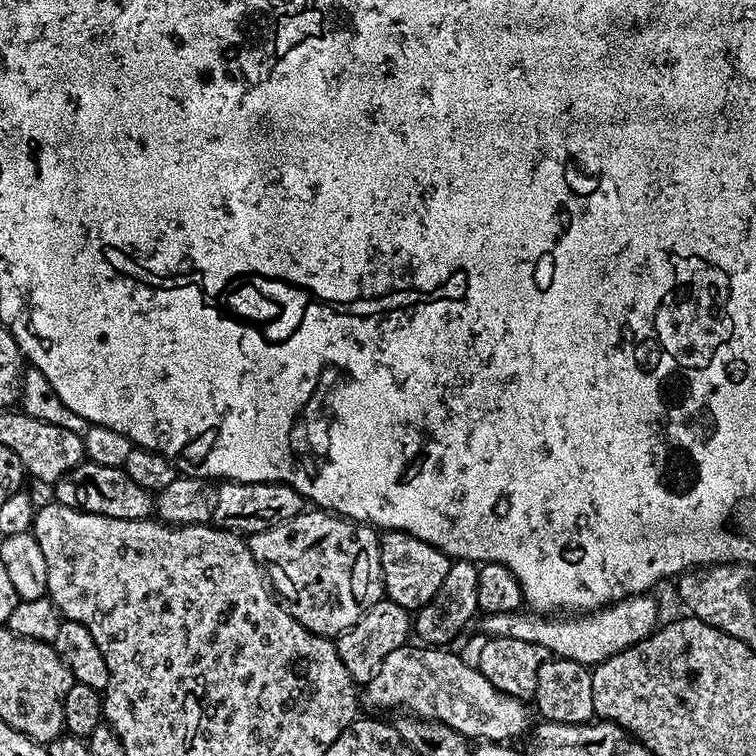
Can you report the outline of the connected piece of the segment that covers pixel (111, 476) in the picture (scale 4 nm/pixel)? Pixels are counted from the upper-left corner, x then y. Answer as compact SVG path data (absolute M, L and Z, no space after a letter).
M82 462L56 480L54 491L56 491L55 503L79 512L123 520L146 520L154 512L153 493L138 486L138 482L133 482L130 474L126 474L123 468L114 466L98 466Z

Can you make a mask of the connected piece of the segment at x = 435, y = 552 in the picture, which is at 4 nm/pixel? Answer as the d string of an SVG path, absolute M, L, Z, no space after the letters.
M384 530L379 537L384 596L409 610L424 608L436 597L438 590L442 590L446 570L450 570L453 561L442 550L430 542L422 542L422 538L414 534Z

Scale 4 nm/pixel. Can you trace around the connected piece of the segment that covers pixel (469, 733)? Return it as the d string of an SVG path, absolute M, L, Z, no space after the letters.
M412 647L395 648L386 654L366 685L363 703L365 700L372 708L404 707L400 709L405 713L442 722L476 742L512 742L515 736L529 731L525 701L502 694L479 668L466 666L460 655L447 647Z

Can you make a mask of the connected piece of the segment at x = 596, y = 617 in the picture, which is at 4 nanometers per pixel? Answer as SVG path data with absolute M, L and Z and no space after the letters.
M648 594L627 596L616 604L609 604L607 608L583 614L537 614L531 610L494 614L483 617L482 632L488 638L522 638L522 642L534 642L542 646L553 657L595 666L656 631L658 619L652 598Z

